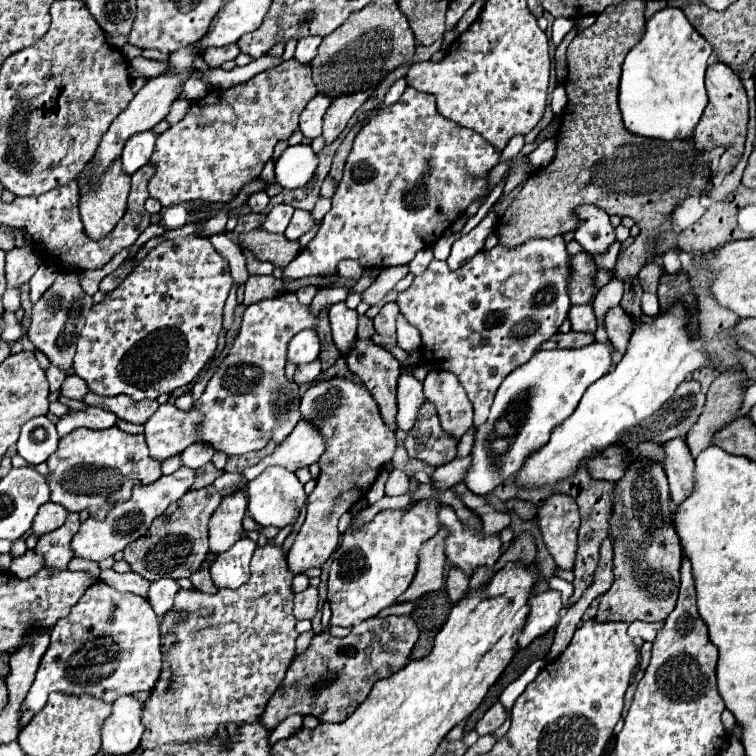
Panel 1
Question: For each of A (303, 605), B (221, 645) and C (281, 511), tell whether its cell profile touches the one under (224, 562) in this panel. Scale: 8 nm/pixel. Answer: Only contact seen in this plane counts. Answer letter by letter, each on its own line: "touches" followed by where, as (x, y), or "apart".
A: apart
B: touches (248, 576)
C: apart

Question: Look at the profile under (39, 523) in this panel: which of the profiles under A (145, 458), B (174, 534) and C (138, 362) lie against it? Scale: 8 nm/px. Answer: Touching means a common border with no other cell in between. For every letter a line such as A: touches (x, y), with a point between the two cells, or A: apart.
A: touches (60, 505)
B: apart
C: apart

